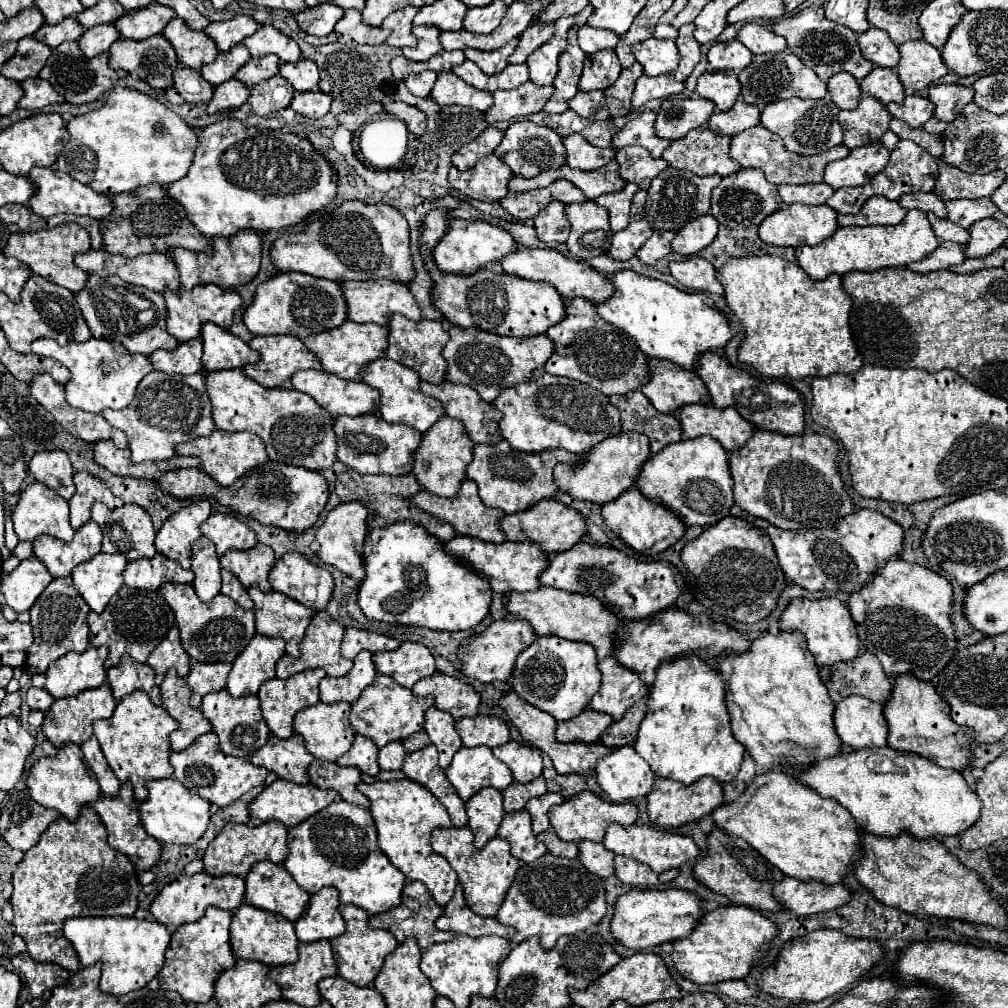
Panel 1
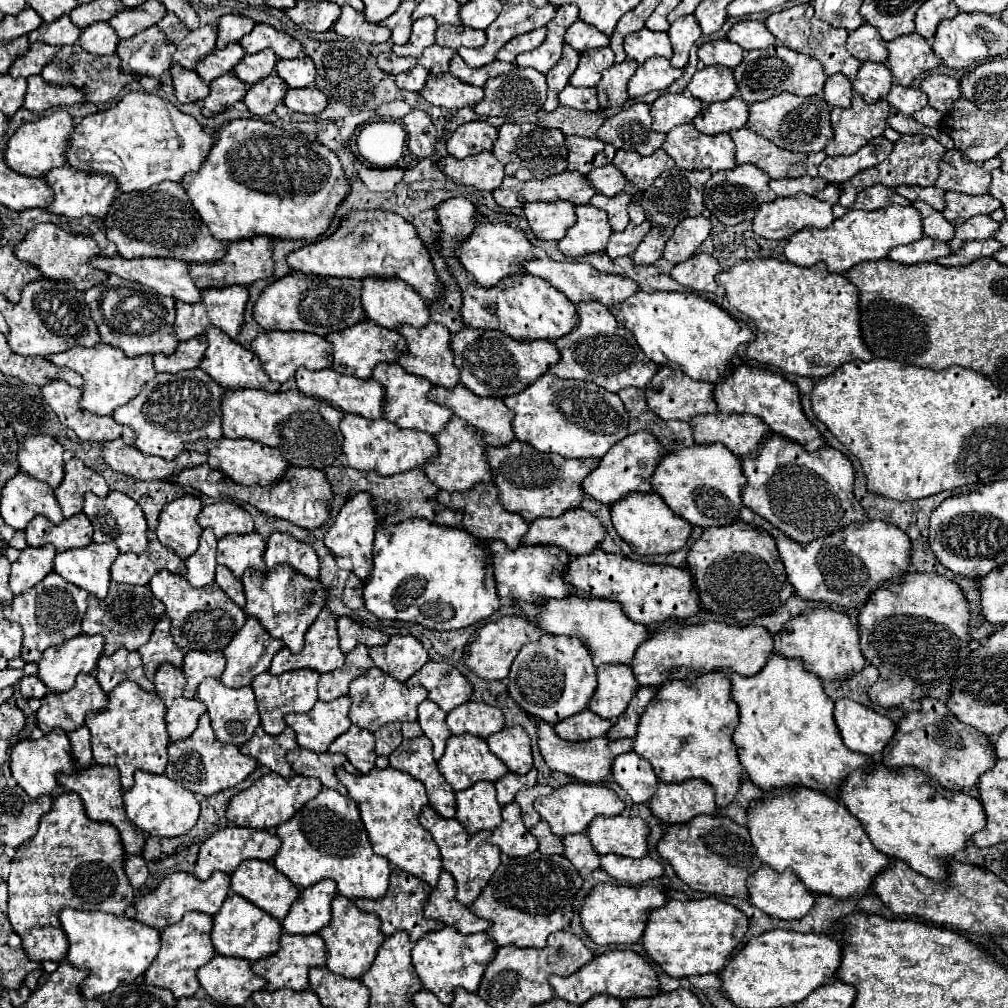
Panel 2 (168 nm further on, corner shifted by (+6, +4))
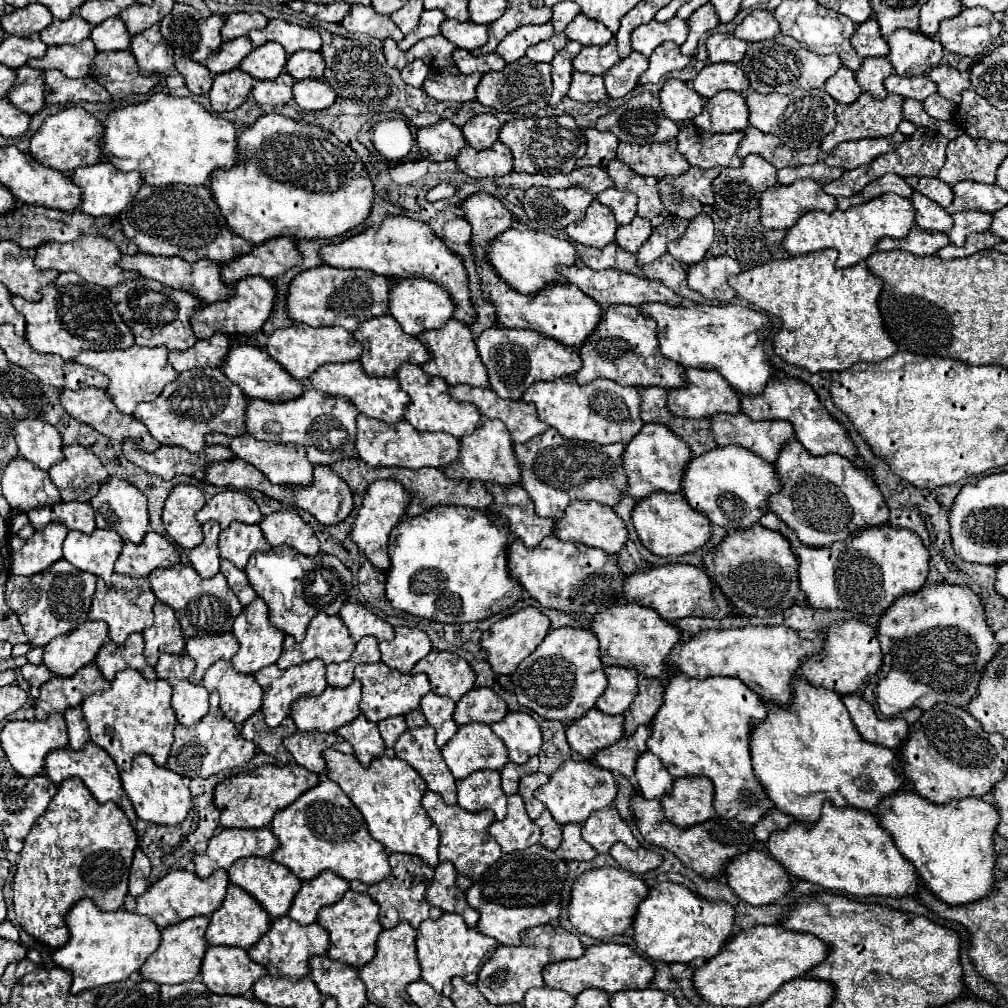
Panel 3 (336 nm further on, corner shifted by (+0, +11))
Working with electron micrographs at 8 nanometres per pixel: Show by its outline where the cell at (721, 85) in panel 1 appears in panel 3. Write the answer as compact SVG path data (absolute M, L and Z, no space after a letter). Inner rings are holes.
M719 62L719 64L707 64L699 72L693 80L693 88L697 94L705 98L713 98L721 90L745 92L749 88L749 80L737 64Z

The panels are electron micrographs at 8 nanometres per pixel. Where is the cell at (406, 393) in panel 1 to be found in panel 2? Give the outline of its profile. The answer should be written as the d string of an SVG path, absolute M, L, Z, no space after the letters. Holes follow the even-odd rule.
M379 363L373 369L371 375L377 383L381 383L385 387L385 411L383 411L383 419L399 425L399 427L407 427L407 429L417 429L417 431L425 431L429 435L439 433L445 423L451 419L453 411L449 411L447 407L429 401L427 391L433 387L427 379L421 379L417 375L411 375L407 371L403 371L403 367L399 363Z

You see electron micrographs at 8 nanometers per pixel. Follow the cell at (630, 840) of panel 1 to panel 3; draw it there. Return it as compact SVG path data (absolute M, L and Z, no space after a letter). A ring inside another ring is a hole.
M613 806L591 812L587 822L583 824L581 838L591 844L599 854L609 852L615 842L625 842L631 850L639 848L639 842L633 836L631 828L625 824L625 820Z

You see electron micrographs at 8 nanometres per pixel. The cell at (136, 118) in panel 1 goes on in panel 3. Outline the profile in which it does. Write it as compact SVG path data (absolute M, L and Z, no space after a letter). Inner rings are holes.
M153 94L147 102L113 110L107 118L103 138L103 160L115 164L121 172L141 172L151 186L191 184L205 186L215 170L229 170L237 164L237 126L231 120L215 116L191 98L175 98L167 94Z

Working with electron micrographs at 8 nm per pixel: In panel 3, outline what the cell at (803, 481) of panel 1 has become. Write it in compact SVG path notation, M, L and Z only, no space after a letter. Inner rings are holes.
M791 440L781 450L775 468L783 488L771 496L771 512L795 530L805 546L825 548L859 530L889 524L889 508L875 480L839 454L811 456L797 440Z

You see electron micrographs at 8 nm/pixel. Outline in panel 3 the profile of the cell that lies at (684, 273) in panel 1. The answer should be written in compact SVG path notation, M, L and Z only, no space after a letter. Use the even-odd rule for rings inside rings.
M717 256L701 260L687 270L687 282L691 290L701 292L711 302L729 302L735 296L735 290L727 284L731 274L739 274L741 266L729 256Z

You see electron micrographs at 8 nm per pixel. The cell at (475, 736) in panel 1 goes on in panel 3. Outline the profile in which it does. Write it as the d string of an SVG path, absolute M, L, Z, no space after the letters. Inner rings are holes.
M473 688L469 690L455 708L455 722L483 722L493 724L499 722L507 714L507 704L491 690L491 688Z

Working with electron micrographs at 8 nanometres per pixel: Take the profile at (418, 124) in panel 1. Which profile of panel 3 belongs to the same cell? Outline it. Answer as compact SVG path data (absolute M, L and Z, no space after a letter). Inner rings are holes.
M441 120L437 126L421 128L417 134L417 144L421 150L429 152L435 162L455 160L459 150L467 146L463 132L459 126L451 124L449 120Z

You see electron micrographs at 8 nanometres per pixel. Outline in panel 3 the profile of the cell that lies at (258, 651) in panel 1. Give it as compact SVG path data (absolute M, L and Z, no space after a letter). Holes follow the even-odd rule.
M255 598L249 606L243 608L243 612L235 618L233 624L233 634L239 640L239 652L231 658L231 664L237 672L245 672L245 674L255 674L259 668L275 664L279 654L281 654L281 646L283 646L283 638L285 634L279 632L279 628L275 628L269 622L267 616L267 604L263 598Z

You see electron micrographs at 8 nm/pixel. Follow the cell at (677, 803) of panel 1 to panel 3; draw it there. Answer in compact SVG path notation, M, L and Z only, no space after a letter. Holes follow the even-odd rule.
M677 778L671 794L661 798L665 816L679 828L707 822L715 816L713 784L709 778Z

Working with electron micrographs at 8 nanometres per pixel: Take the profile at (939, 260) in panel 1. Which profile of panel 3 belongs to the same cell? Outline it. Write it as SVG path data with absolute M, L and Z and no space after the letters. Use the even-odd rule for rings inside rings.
M913 226L911 232L903 238L903 240L889 240L889 238L881 238L877 242L877 250L907 250L915 256L933 256L939 248L947 246L947 234L943 232L929 232L923 230L919 226Z

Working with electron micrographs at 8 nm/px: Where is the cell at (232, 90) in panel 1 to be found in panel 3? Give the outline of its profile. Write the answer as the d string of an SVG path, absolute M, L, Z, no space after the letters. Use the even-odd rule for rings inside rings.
M239 68L225 74L217 74L209 90L211 108L219 114L227 110L235 110L247 100L251 88L253 88L253 78Z

